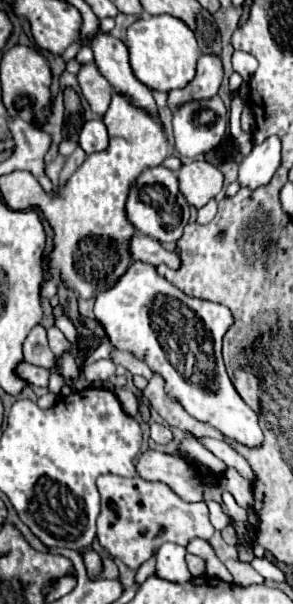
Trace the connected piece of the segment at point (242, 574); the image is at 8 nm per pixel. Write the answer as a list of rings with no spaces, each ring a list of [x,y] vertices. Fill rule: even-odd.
[[[226,560],[224,566],[230,570],[230,574],[234,576],[234,582],[238,586],[250,586],[250,584],[262,584],[264,582],[264,578],[250,564],[244,564],[240,560]]]

